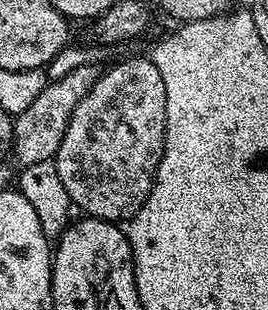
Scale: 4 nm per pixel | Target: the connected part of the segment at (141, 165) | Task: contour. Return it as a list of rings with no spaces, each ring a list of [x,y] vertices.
[[[152,58],[125,59],[102,73],[87,97],[75,105],[67,133],[63,133],[63,145],[59,145],[55,156],[59,179],[69,195],[70,204],[90,219],[132,219],[151,193],[153,176],[157,174],[165,152],[166,117],[167,93],[163,89],[163,77],[159,77],[159,69],[155,69]]]

